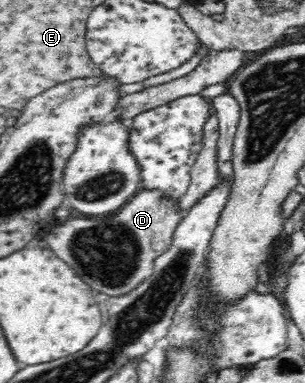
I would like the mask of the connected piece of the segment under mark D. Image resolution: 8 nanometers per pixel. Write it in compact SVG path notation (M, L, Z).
M142 188L117 212L105 217L85 219L69 218L62 226L57 225L45 237L49 247L59 259L69 263L73 271L93 287L94 291L119 297L133 291L139 284L154 274L154 261L167 251L173 241L174 231L183 214L175 210L177 201L167 200L161 190L143 190Z

